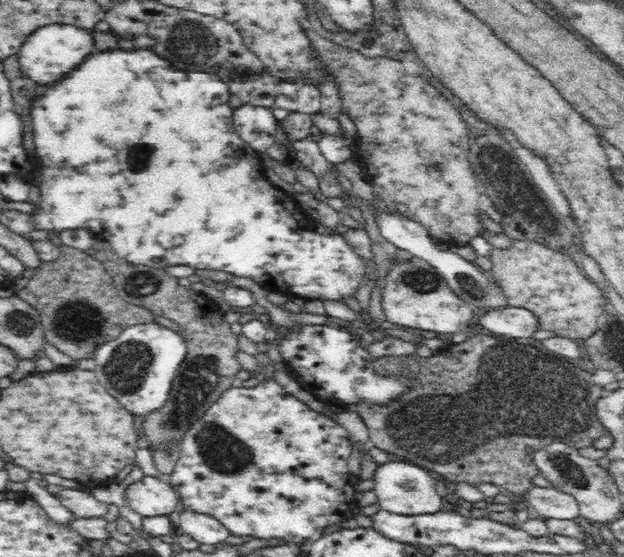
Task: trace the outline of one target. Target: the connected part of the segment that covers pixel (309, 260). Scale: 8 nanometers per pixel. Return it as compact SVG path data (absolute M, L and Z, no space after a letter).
M153 48L103 50L103 52L95 52L93 56L87 56L83 64L79 66L73 72L65 74L63 80L57 80L57 84L43 86L43 90L35 94L31 102L33 136L37 136L33 146L37 154L35 158L39 158L41 202L39 202L39 208L27 216L31 218L31 224L35 230L47 230L55 234L65 230L91 230L97 236L97 240L109 242L113 250L133 266L151 266L151 268L155 266L159 270L167 270L173 264L189 264L197 270L199 268L225 270L227 274L233 274L233 276L253 278L255 282L261 282L261 286L265 288L283 290L283 294L293 292L293 294L299 294L299 298L307 298L307 300L309 298L337 300L351 294L357 288L361 272L367 268L365 262L353 252L353 248L343 240L343 236L315 234L315 224L307 220L305 210L295 202L295 198L267 180L261 154L249 148L235 132L235 126L233 126L235 110L229 108L231 90L223 78L209 72L185 72L177 68L175 64L171 64L169 60L155 54Z

